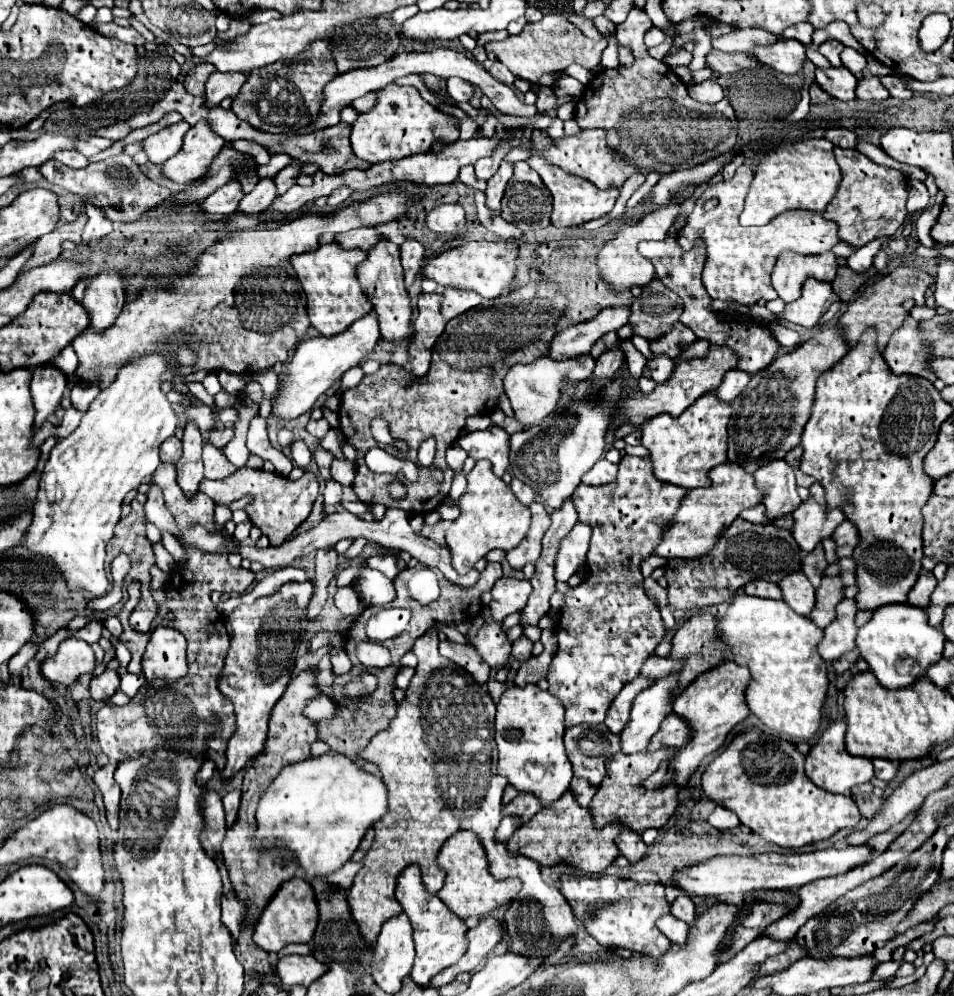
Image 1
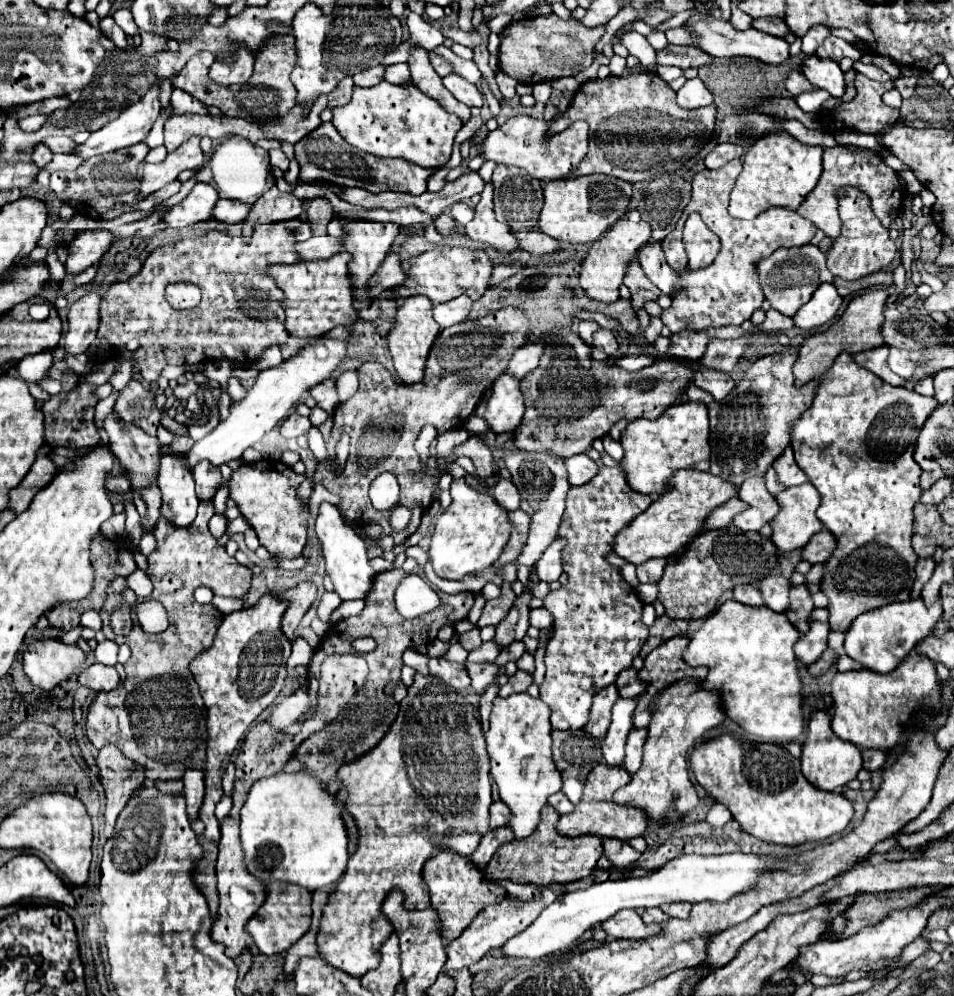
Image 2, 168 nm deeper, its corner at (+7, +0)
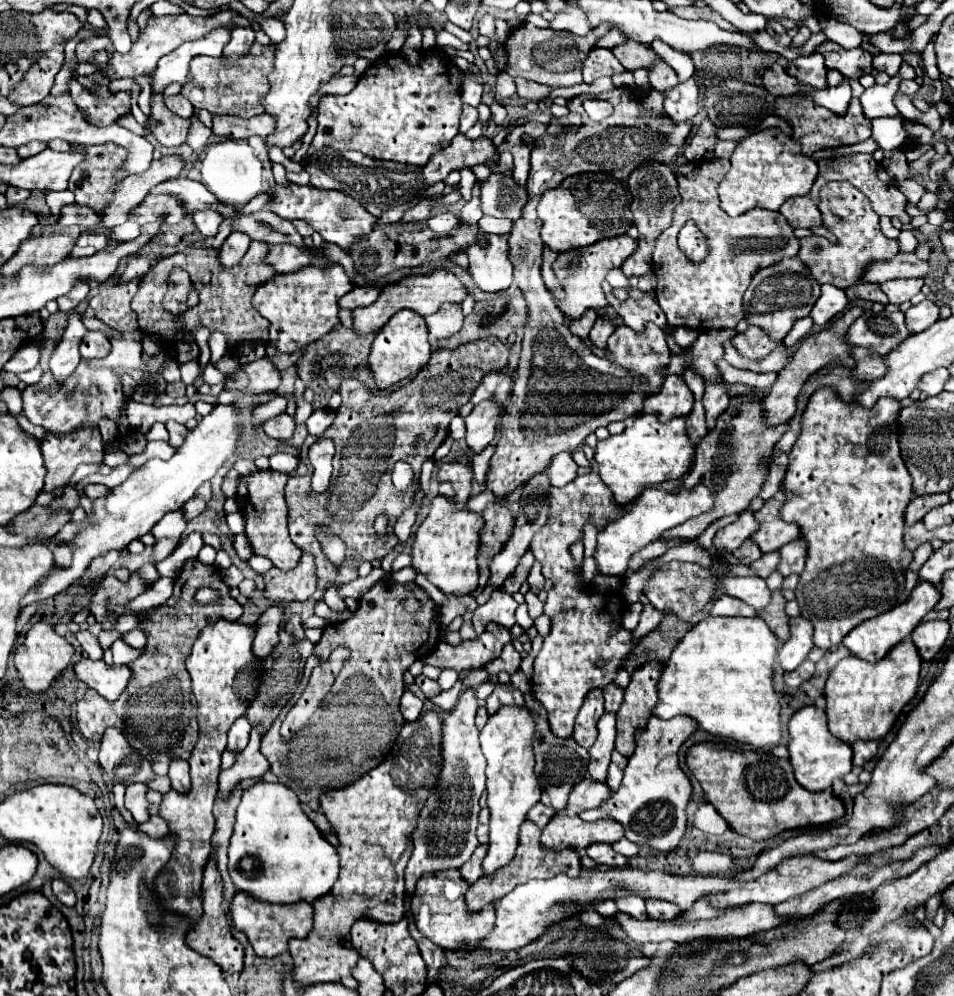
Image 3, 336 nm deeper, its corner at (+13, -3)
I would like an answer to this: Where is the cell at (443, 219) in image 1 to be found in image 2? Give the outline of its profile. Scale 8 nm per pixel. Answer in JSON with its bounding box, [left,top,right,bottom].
[433,213,457,235]

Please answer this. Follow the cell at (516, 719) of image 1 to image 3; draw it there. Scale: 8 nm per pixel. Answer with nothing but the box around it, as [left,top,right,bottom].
[481,706,541,874]

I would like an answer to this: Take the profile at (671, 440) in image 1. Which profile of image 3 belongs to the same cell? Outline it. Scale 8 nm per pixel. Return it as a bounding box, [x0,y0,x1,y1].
[595,414,695,504]

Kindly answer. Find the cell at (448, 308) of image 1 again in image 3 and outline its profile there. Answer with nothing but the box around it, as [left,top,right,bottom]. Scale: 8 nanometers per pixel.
[425,304,463,340]

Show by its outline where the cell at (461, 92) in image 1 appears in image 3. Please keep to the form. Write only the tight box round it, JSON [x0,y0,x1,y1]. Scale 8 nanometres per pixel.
[461,104,477,132]

